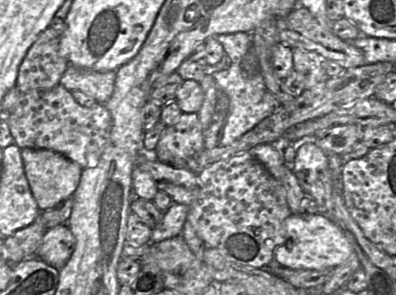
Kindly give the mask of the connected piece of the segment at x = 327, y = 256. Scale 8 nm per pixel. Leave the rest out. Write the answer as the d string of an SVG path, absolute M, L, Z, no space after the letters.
M291 214L284 221L283 242L274 251L274 260L282 267L305 270L333 269L353 253L353 245L343 229L322 214L299 216Z

